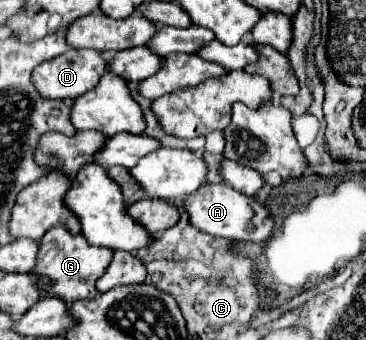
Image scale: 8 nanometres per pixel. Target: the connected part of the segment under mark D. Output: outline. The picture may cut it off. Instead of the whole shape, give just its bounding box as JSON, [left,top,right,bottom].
[33,48,109,100]

